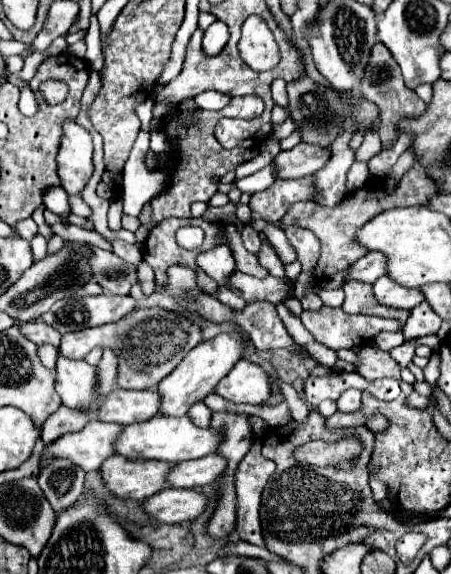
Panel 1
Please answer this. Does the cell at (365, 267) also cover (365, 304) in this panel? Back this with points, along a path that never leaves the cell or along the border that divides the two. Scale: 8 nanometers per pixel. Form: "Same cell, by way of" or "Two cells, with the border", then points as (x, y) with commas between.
Two cells, with the border (346, 282), (350, 280), (357, 280), (359, 283), (366, 283), (372, 285)

